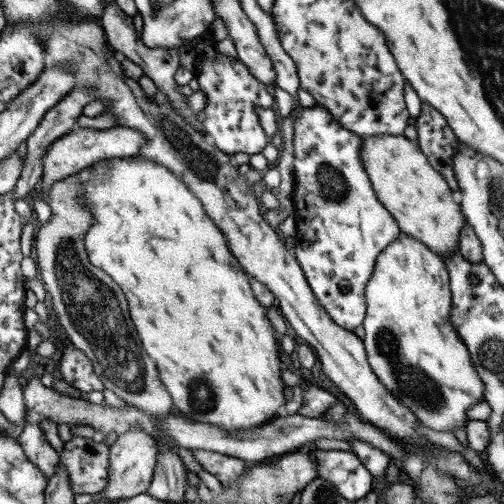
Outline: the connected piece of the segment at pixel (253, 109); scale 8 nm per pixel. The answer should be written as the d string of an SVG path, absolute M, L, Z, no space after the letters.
M197 54L196 72L194 77L199 80L202 90L208 94L206 110L198 111L198 121L204 126L204 132L223 152L229 155L244 152L248 155L259 154L270 143L257 114L257 106L275 108L275 97L271 88L261 82L248 69L241 59L231 59L219 54L211 62L203 61L203 56Z

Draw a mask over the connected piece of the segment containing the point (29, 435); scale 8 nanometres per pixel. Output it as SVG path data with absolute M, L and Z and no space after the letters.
M27 424L21 429L22 435L19 441L22 443L26 455L37 468L42 468L42 471L46 474L46 479L50 480L50 477L58 472L61 452L57 452L47 442L41 426Z

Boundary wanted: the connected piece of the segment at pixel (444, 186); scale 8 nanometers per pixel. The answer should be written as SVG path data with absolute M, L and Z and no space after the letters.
M378 134L361 137L363 170L378 201L395 219L401 233L421 241L440 257L458 250L459 230L465 222L460 206L451 199L452 190L439 171L433 170L418 146L403 135Z

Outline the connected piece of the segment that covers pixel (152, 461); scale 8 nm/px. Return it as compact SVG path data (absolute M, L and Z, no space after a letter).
M143 427L129 431L118 436L110 446L110 465L108 468L108 483L104 491L96 500L120 500L121 498L133 498L147 492L154 480L158 456L157 438L153 434L147 434Z

